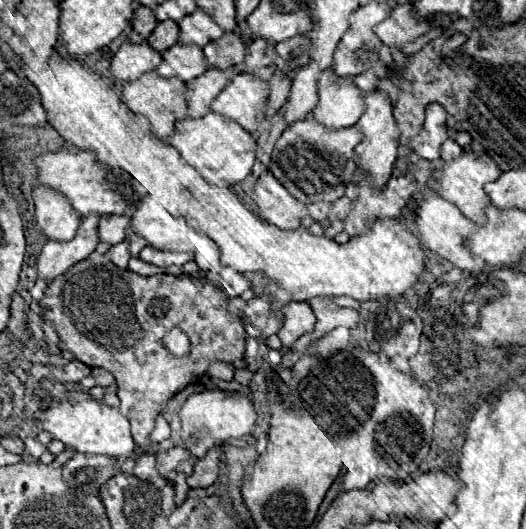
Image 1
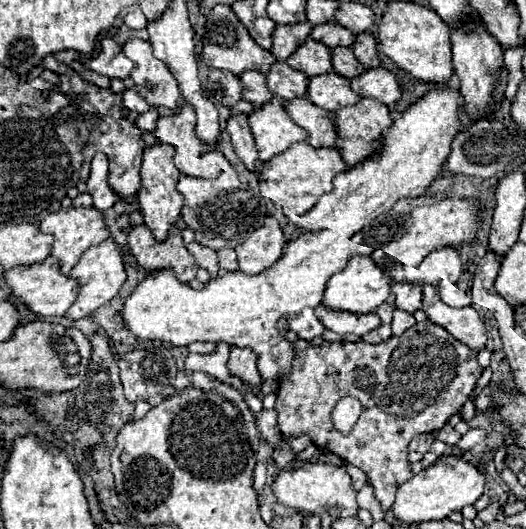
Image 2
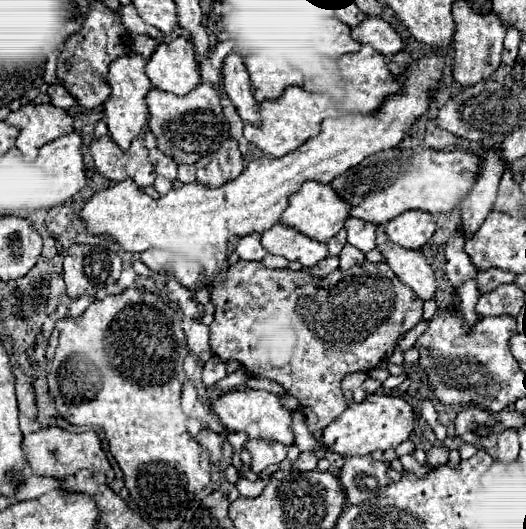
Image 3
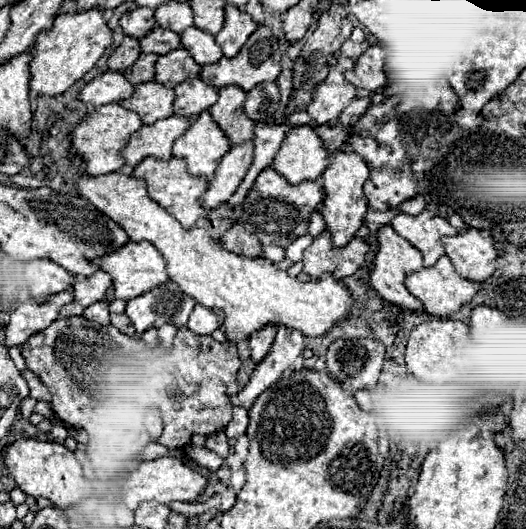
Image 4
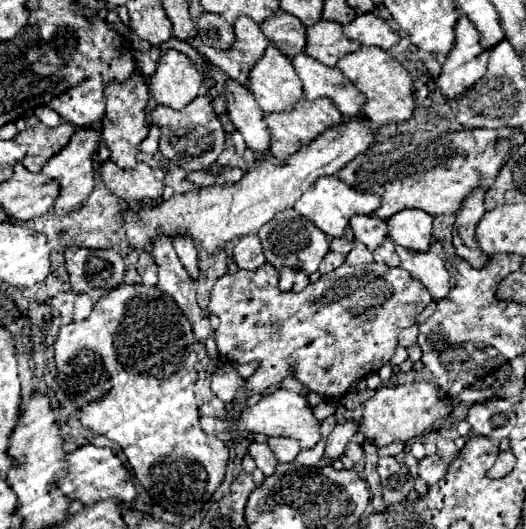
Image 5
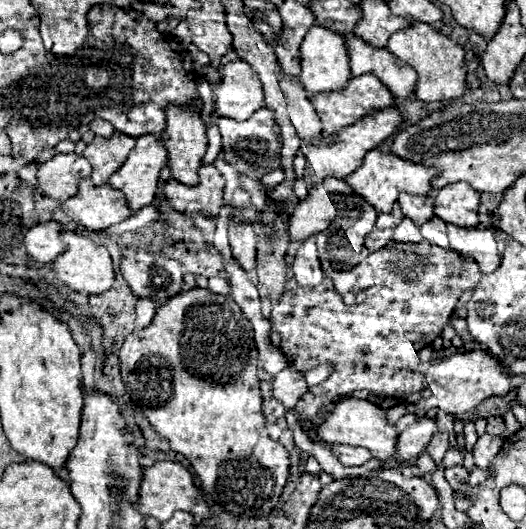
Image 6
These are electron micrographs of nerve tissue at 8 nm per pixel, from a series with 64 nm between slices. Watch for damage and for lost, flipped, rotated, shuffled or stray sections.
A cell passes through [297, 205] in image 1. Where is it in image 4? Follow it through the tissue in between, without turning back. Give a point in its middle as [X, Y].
[236, 240]

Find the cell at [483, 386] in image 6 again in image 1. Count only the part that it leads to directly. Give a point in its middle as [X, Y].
[86, 423]

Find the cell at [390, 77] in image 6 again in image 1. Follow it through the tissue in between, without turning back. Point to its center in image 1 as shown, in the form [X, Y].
[200, 92]

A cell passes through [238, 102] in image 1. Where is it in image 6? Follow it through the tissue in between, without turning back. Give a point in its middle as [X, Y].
[325, 67]

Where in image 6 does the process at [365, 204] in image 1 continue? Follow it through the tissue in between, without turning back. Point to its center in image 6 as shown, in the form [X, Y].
[209, 196]

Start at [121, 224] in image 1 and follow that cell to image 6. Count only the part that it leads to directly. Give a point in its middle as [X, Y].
[421, 209]

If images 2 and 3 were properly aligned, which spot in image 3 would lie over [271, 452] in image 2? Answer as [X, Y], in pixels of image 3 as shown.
[204, 369]

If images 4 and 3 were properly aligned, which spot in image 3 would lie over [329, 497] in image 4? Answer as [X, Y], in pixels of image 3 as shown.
[95, 403]

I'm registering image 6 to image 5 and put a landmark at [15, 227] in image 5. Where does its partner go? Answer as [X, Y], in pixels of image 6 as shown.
[76, 241]

